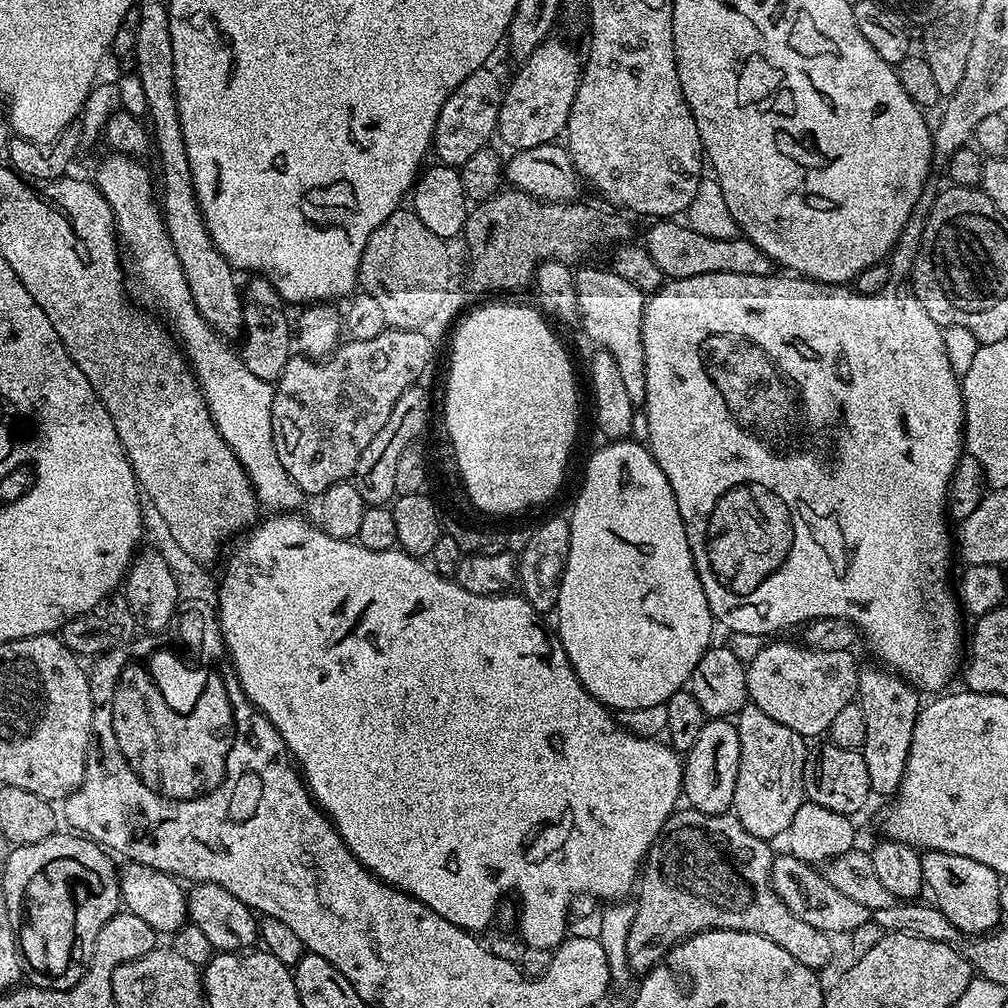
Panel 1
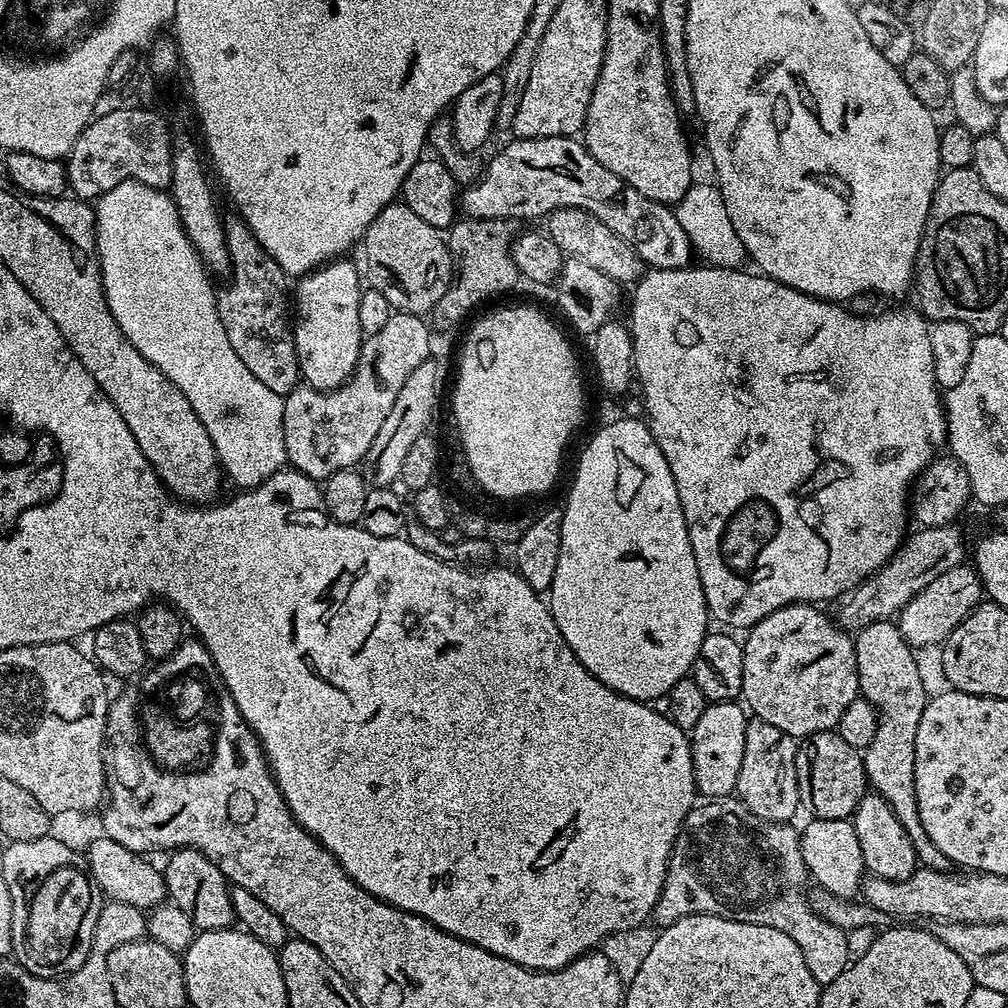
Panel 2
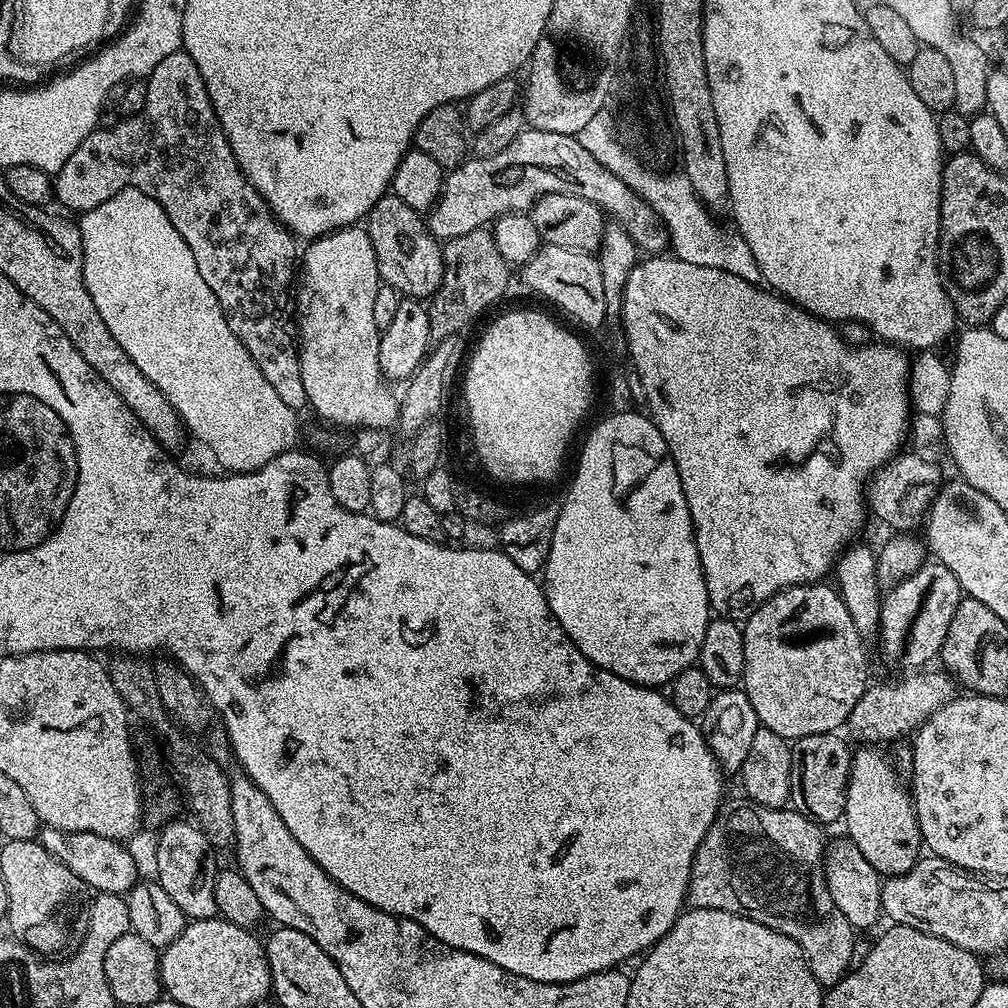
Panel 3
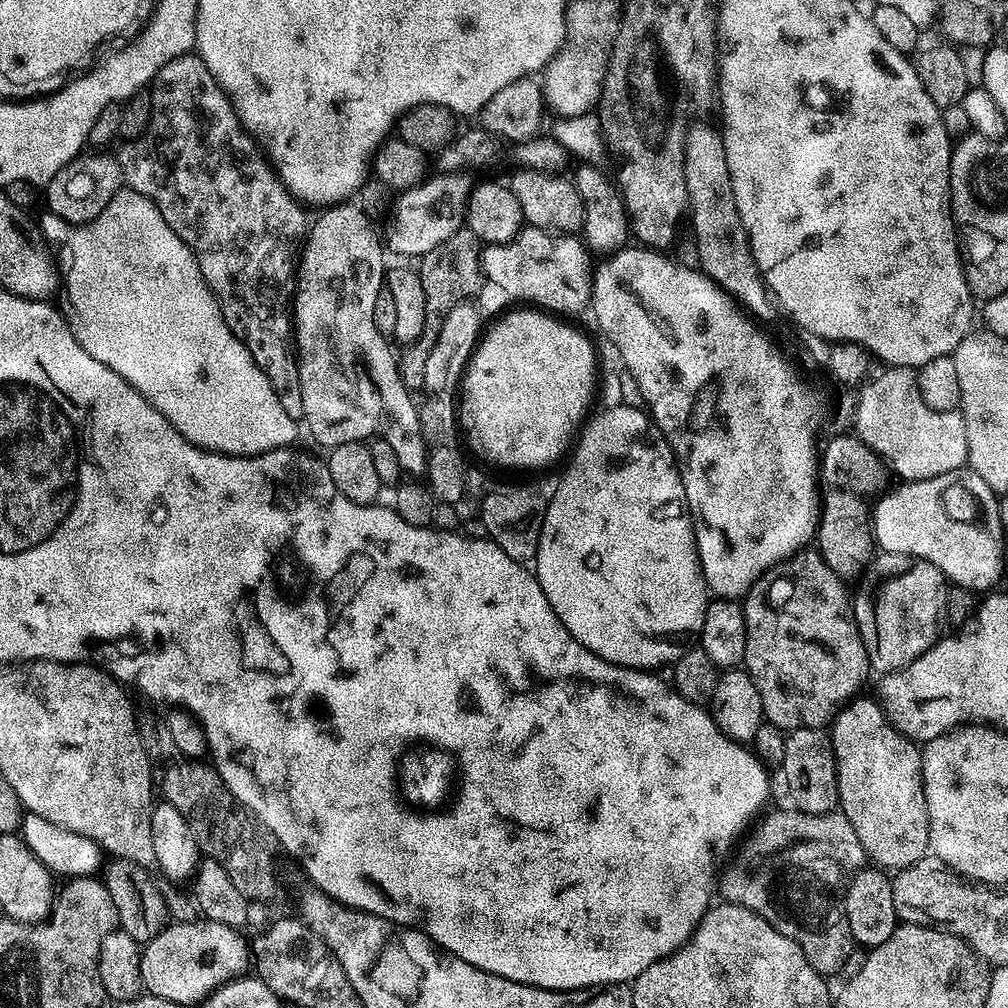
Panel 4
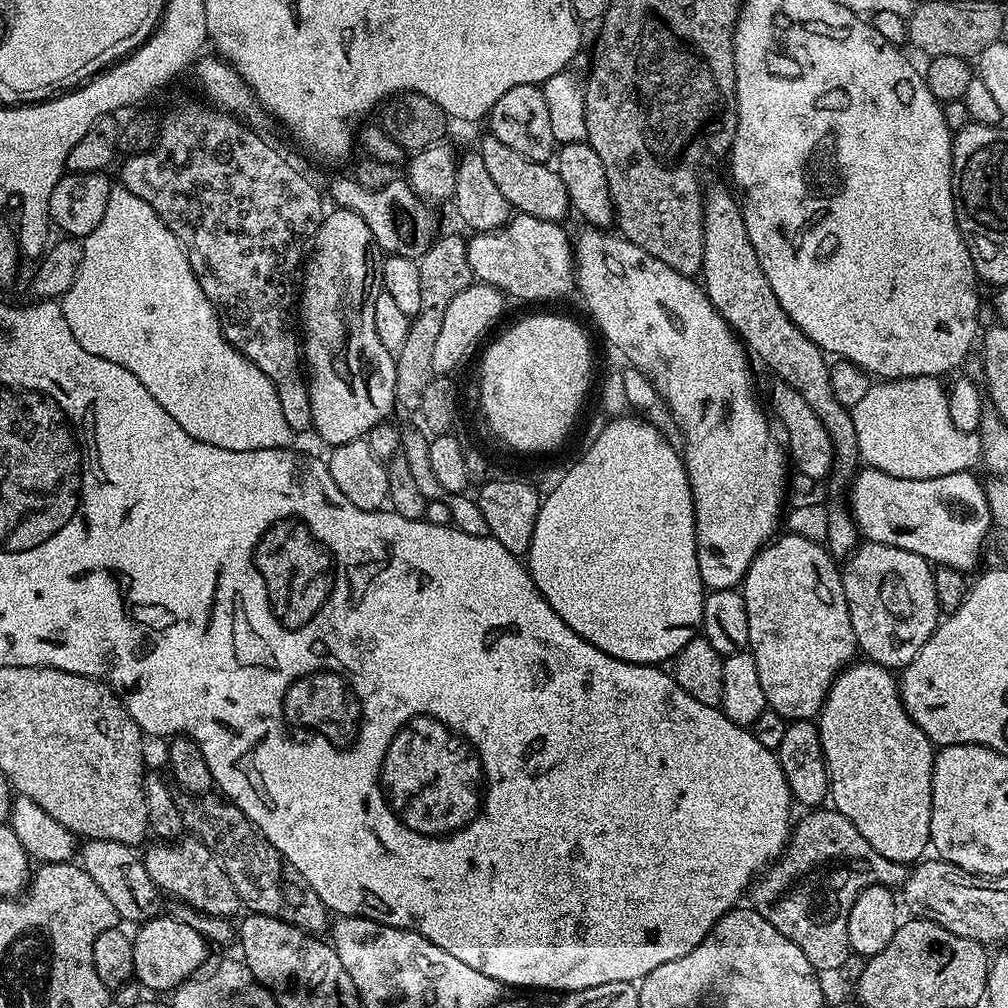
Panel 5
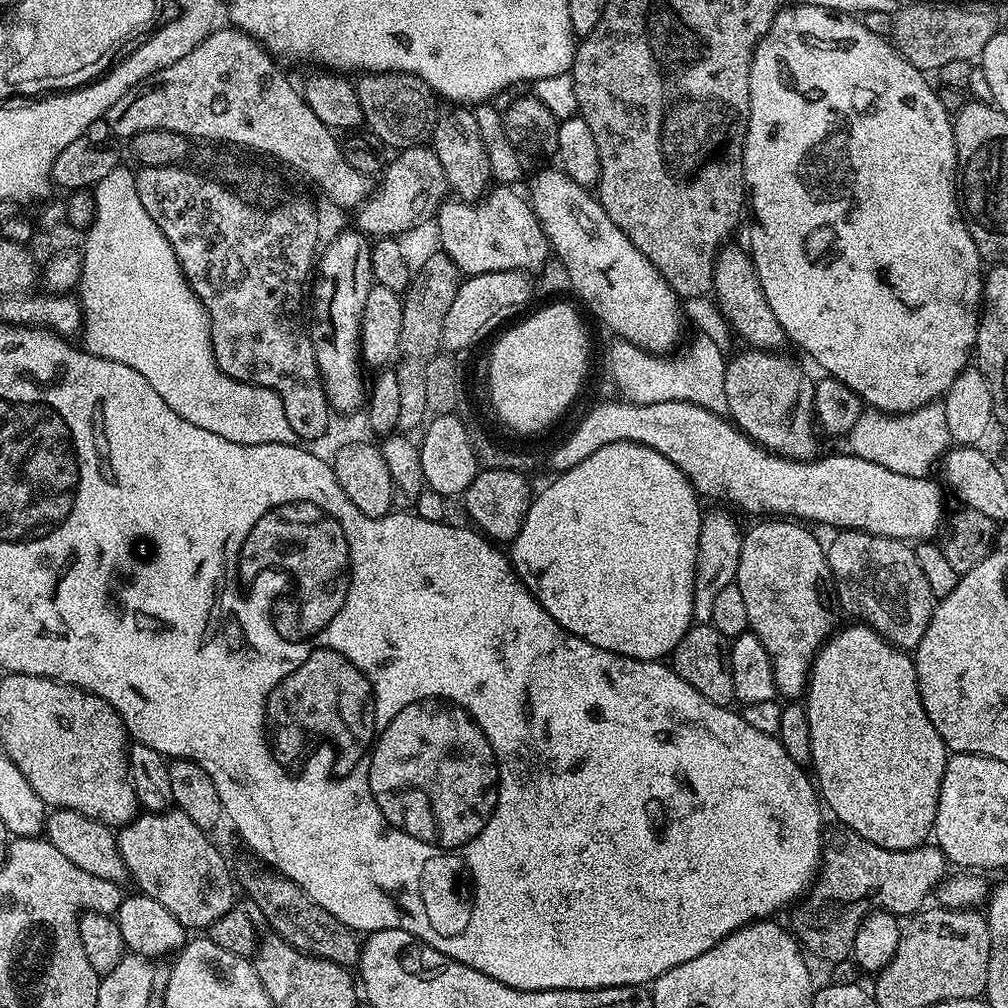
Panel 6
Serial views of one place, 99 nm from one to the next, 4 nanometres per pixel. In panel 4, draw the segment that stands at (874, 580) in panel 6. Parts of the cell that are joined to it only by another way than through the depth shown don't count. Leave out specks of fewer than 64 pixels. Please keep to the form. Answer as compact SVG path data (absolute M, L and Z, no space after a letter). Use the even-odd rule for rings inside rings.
M916 558L905 572L892 572L889 576L884 576L881 580L876 580L869 590L868 596L864 592L855 593L854 596L854 615L858 630L864 637L866 654L871 671L876 674L885 672L896 672L904 668L914 658L921 656L931 644L935 644L938 639L936 631L940 628L940 616L945 615L948 603L948 593L950 591L949 581L945 580L942 570L930 562Z

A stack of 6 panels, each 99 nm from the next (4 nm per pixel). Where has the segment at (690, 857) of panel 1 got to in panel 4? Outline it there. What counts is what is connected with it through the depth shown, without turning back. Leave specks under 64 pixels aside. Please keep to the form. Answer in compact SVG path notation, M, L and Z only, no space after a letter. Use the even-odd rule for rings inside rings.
M791 810L792 812L772 812L744 841L740 844L740 849L732 856L732 861L724 868L724 873L719 873L718 890L720 886L721 901L729 904L737 904L746 910L750 910L754 914L758 914L762 918L766 918L766 922L770 922L770 926L774 926L774 930L778 930L782 934L786 934L786 938L790 938L794 942L800 944L802 954L806 954L806 962L810 962L810 966L814 966L814 970L825 978L835 977L839 973L840 968L846 962L846 954L848 949L853 947L854 941L852 931L848 925L848 919L844 913L844 901L842 899L842 889L846 884L846 875L844 876L844 864L856 864L860 866L865 863L864 847L862 842L858 842L858 834L854 834L854 826L850 826L850 822L845 818L843 812L833 810L826 814L806 814L799 810Z

